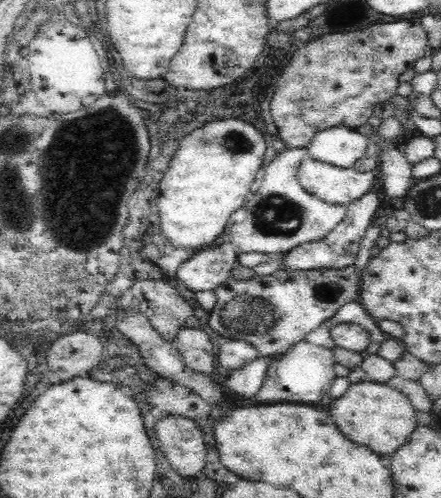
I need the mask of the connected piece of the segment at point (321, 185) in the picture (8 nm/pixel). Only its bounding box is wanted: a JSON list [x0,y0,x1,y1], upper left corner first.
[297,157,376,204]

